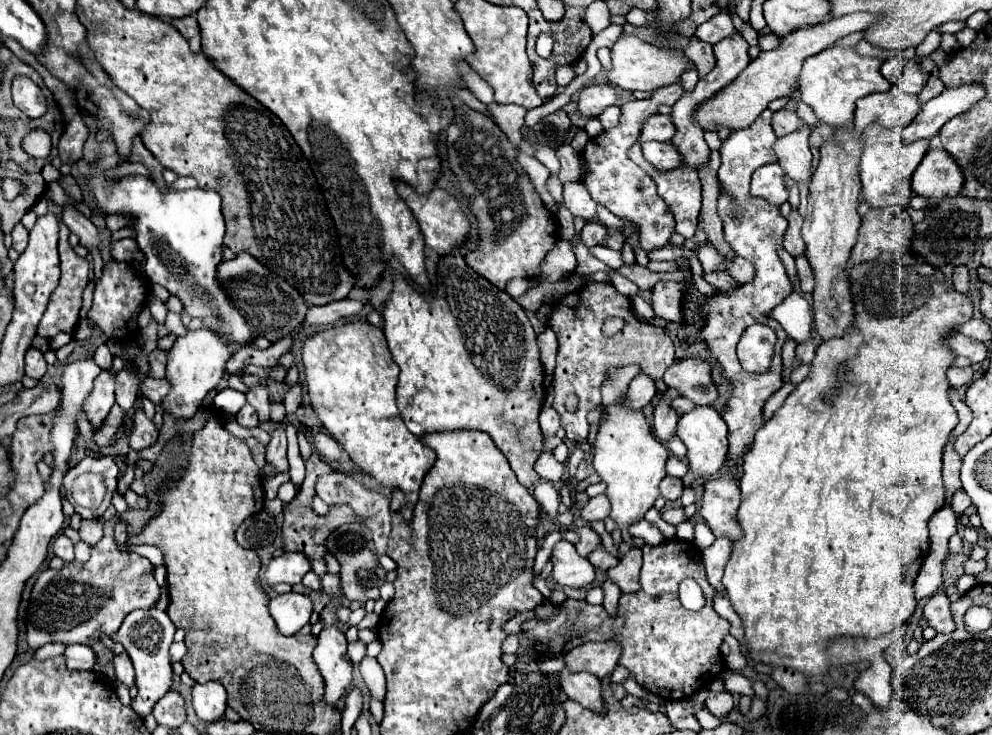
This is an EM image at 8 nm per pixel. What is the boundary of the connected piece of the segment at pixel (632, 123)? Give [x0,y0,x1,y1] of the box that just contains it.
[580,83,684,251]

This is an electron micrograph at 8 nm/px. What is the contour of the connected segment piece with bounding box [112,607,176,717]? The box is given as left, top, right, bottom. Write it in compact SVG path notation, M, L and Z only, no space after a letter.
M156 607L150 609L136 609L132 611L122 627L118 629L116 635L112 635L112 639L116 643L122 643L126 653L130 655L134 669L136 669L136 687L138 687L138 695L132 701L132 709L140 715L146 717L152 713L156 701L160 699L160 695L164 695L170 685L172 685L172 663L168 657L168 647L172 643L172 637L176 633L174 623L168 619L168 615Z

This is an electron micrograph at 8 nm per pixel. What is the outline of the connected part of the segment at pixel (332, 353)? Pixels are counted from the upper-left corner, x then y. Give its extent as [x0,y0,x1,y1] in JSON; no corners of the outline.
[300,321,436,513]

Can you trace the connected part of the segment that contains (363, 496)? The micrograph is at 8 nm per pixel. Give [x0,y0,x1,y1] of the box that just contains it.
[316,471,392,557]

